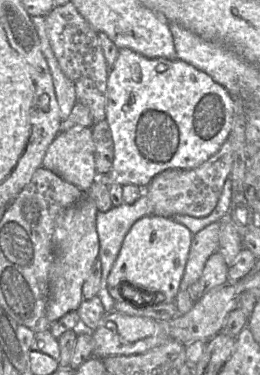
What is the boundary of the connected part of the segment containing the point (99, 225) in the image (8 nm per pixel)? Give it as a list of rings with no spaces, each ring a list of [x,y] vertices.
[[[142,195],[132,204],[122,203],[106,212],[97,212],[96,230],[99,239],[99,260],[102,268],[101,284],[97,296],[105,312],[114,311],[115,300],[107,290],[107,278],[119,254],[123,240],[133,224],[152,214],[153,207],[147,196]]]

